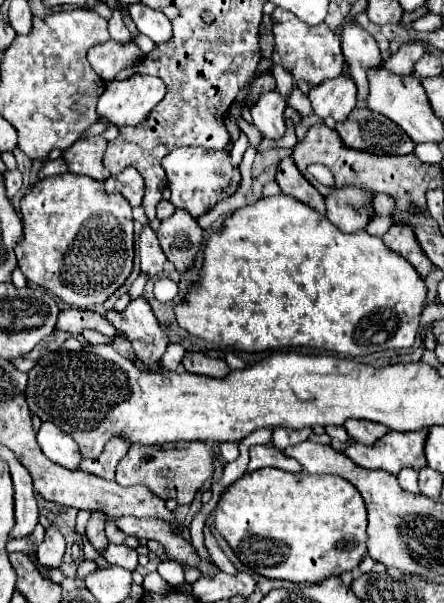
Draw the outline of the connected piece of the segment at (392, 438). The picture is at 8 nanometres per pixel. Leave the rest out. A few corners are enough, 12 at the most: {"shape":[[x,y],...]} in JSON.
{"shape":[[428,429],[388,431],[372,447],[342,449],[364,469],[426,467]]}

